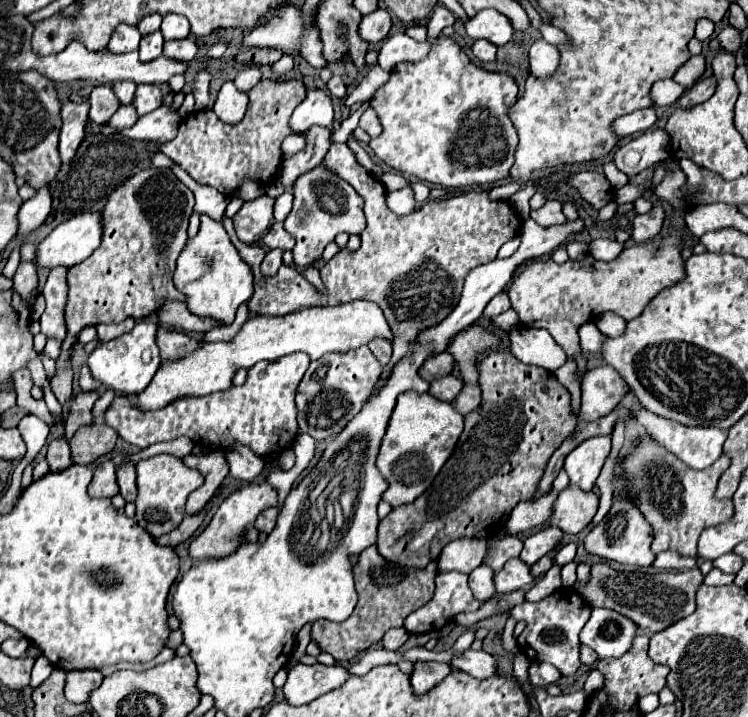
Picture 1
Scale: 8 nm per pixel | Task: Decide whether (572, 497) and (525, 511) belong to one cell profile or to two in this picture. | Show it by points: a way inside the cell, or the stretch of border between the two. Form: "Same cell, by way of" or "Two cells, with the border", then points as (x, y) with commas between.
Two cells, with the border (547, 525), (547, 523), (550, 521), (550, 518), (552, 517), (552, 512), (556, 500), (559, 498), (560, 492), (563, 492), (570, 485)

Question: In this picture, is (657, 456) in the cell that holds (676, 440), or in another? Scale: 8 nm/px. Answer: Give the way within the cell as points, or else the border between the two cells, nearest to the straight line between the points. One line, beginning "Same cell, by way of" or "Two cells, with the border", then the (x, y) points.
Two cells, with the border (648, 435), (656, 440), (660, 446), (668, 450), (668, 452), (675, 454), (692, 470), (702, 471), (710, 469), (710, 466), (723, 453)

